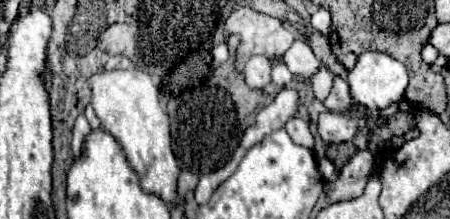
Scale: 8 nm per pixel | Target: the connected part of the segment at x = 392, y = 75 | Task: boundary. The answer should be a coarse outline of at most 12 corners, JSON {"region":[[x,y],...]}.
{"region":[[363,52],[347,78],[367,110],[403,98],[409,76],[385,52]]}

